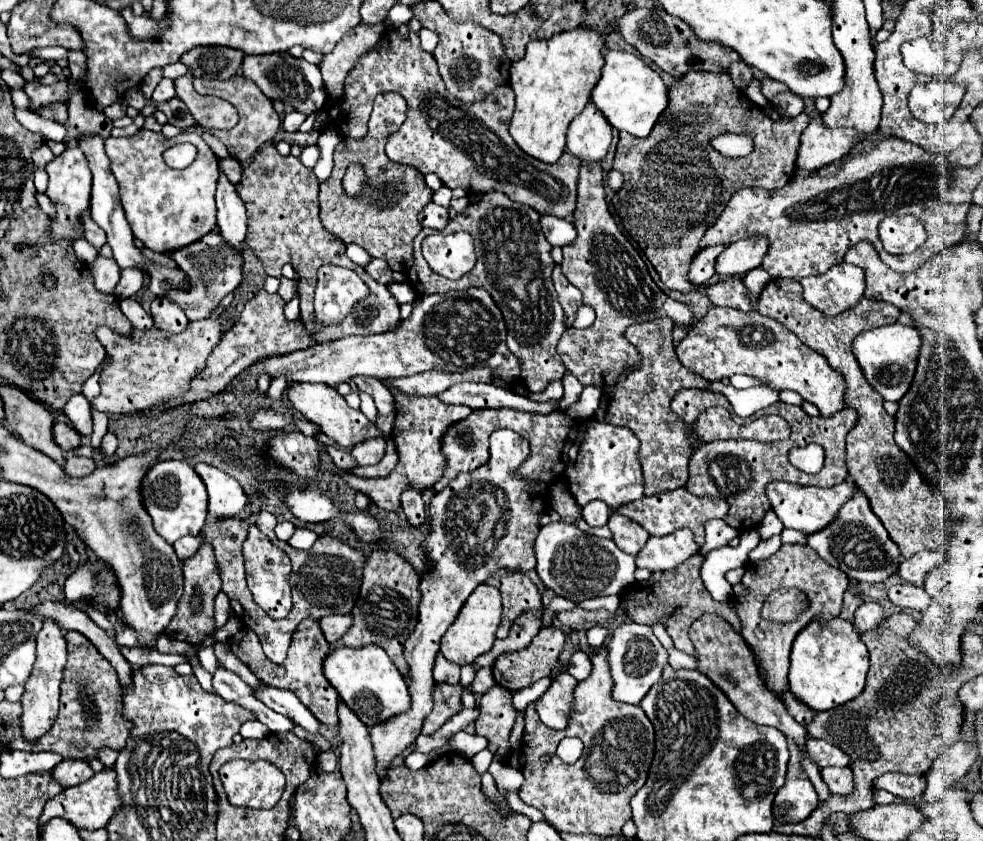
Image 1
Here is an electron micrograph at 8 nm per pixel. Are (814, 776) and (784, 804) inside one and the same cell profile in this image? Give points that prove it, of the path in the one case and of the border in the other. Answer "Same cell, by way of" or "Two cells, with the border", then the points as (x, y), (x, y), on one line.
Two cells, with the border (807, 777), (813, 783), (813, 786), (815, 787), (815, 790), (817, 791), (819, 800), (821, 802)

